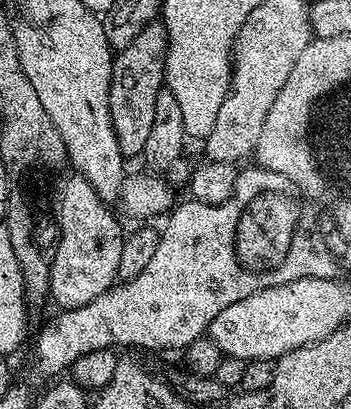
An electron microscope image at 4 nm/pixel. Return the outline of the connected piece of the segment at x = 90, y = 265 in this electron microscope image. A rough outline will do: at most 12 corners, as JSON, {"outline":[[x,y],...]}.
{"outline":[[69,175],[50,270],[57,309],[118,280],[125,229]]}

